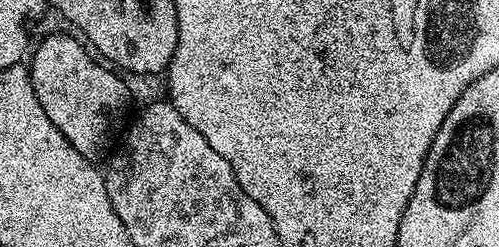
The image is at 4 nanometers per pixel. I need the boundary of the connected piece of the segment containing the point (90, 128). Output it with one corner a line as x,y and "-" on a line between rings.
74,34
71,35
51,35
48,39
40,41
35,56
33,56
34,51
30,56
31,63
29,59
31,84
37,93
37,101
41,101
41,109
45,109
45,117
49,117
49,121
53,121
53,125
57,125
57,129
61,129
61,133
69,141
69,145
73,149
77,149
77,153
81,153
81,157
92,161
100,161
99,159
103,158
106,160
112,154
113,144
124,126
123,118
127,115
127,83
123,80
126,78
122,74
116,73
110,66
100,62

